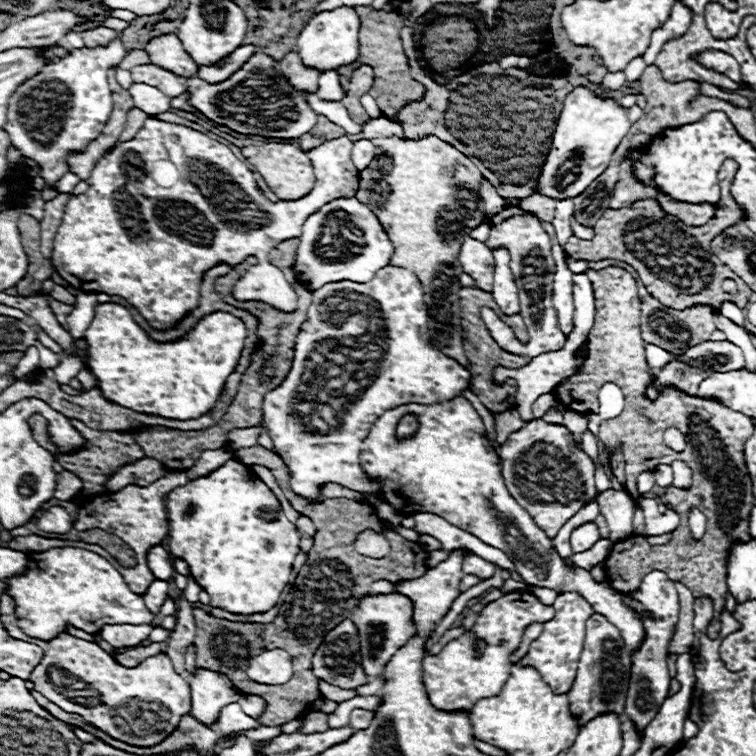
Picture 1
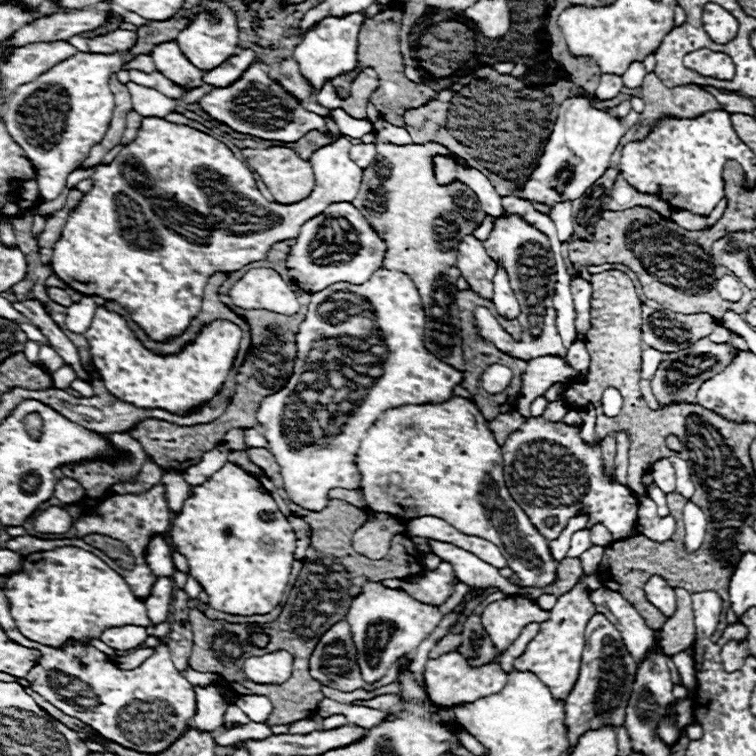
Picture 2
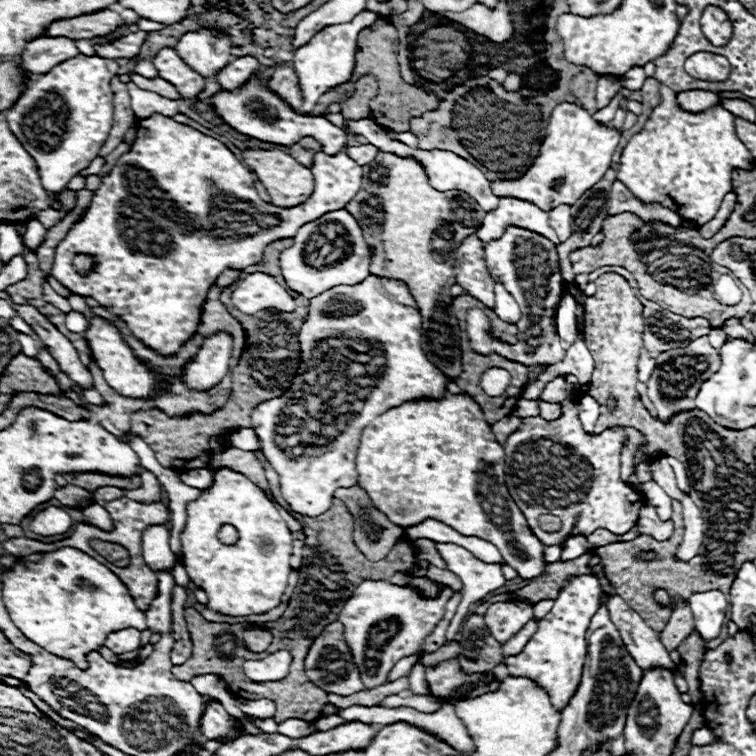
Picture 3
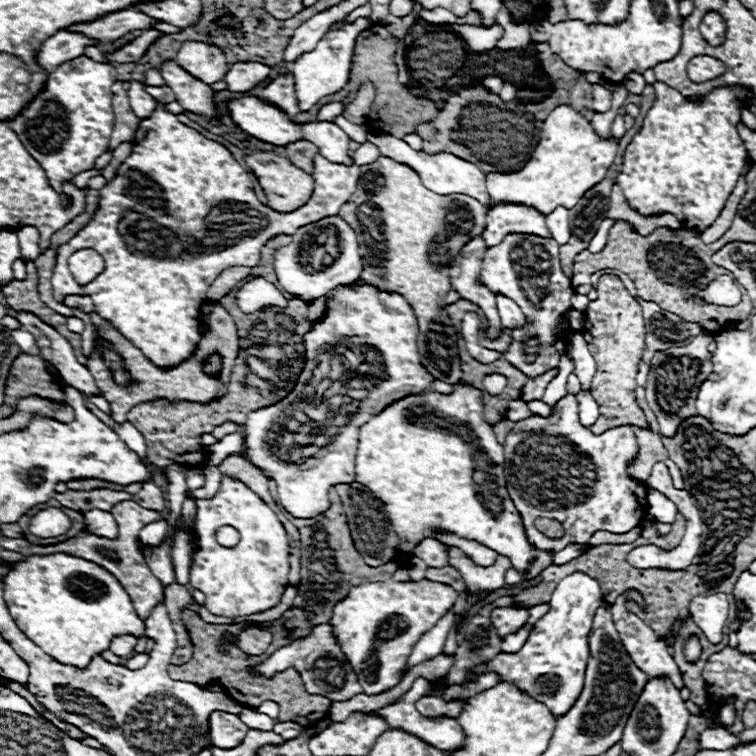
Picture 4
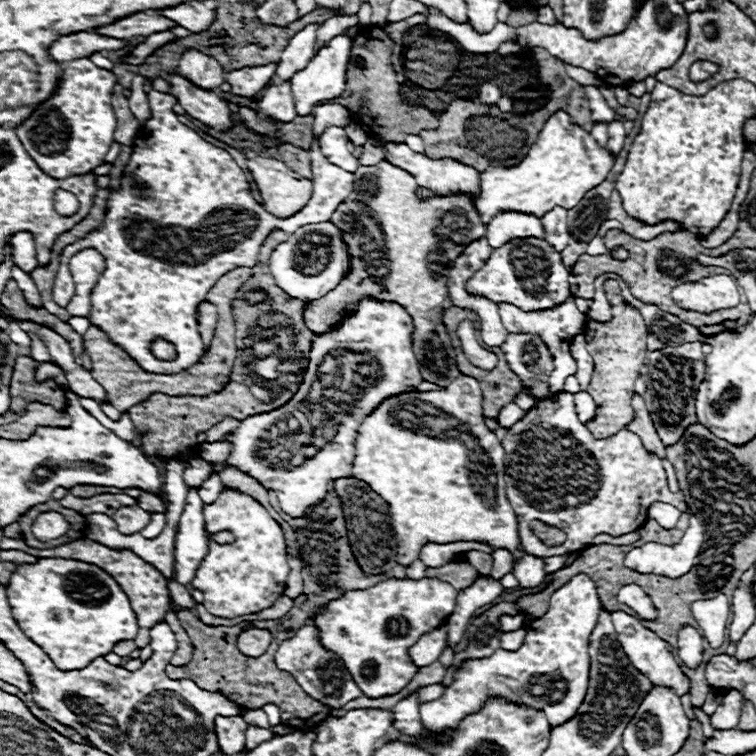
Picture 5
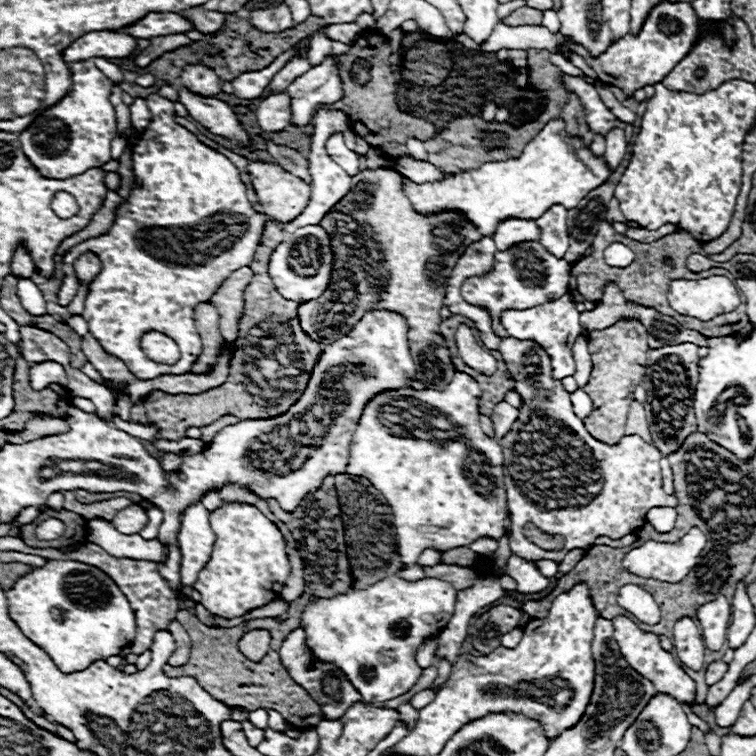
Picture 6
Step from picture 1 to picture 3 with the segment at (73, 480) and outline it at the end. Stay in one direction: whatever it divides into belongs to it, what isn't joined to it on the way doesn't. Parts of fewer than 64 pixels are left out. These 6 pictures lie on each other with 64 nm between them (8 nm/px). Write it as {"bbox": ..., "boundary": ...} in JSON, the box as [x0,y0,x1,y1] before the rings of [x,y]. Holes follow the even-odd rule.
{"bbox":[54,486,104,509],"boundary":[[[64,486],[64,488],[58,488],[58,490],[54,492],[54,498],[56,498],[62,506],[83,509],[93,503],[92,495],[97,494],[98,490],[104,489],[99,488],[91,494],[91,492],[77,486]]]}

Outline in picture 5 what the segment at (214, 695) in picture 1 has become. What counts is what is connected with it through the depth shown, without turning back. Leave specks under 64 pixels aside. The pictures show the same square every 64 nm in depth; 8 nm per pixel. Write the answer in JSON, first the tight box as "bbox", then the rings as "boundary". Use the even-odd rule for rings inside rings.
{"bbox":[216,718,246,754],"boundary":[[[216,718],[216,734],[218,734],[218,744],[226,754],[238,754],[246,748],[246,722],[244,718]]]}

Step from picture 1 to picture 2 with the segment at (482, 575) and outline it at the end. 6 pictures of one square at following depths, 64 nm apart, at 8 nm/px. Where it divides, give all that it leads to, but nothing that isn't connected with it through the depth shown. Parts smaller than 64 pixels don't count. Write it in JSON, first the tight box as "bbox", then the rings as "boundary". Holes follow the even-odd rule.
{"bbox":[428,540,520,594],"boundary":[[[428,540],[430,550],[440,556],[442,560],[450,562],[456,578],[460,582],[464,582],[470,590],[478,590],[478,588],[498,588],[504,594],[518,594],[520,586],[510,584],[508,578],[500,576],[500,570],[492,564],[486,564],[484,560],[476,558],[474,554],[454,546],[454,544],[446,544],[446,542],[438,542],[438,540]]]}

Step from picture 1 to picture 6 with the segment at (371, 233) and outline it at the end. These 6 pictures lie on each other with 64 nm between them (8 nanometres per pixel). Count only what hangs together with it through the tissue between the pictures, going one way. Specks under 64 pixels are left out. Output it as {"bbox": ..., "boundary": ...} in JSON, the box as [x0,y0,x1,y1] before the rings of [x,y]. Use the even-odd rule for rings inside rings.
{"bbox":[268,226,332,302],"boundary":[[[314,226],[298,228],[294,234],[286,236],[280,246],[270,256],[268,262],[268,274],[276,286],[276,290],[296,302],[314,300],[326,290],[330,282],[330,268],[332,268],[332,250],[330,250],[330,238],[326,232],[314,232]]]}

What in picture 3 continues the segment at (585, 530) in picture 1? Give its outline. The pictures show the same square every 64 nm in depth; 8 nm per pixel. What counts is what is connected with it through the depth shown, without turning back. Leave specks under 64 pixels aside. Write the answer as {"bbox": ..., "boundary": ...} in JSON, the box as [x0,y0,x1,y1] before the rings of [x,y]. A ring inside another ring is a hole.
{"bbox":[560,536,592,560],"boundary":[[[574,536],[574,538],[566,540],[566,548],[562,550],[560,560],[572,560],[572,558],[578,558],[578,556],[590,552],[590,550],[592,550],[590,542],[584,536]]]}

